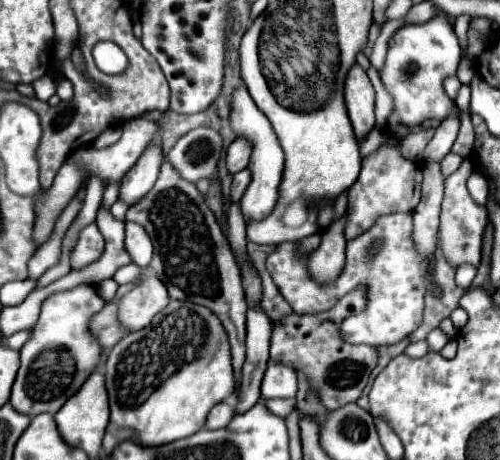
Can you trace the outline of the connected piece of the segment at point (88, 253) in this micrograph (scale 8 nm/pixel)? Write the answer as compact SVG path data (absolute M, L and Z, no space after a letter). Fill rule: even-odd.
M89 223L79 231L77 245L71 251L71 269L83 269L103 253L105 241L95 223Z

